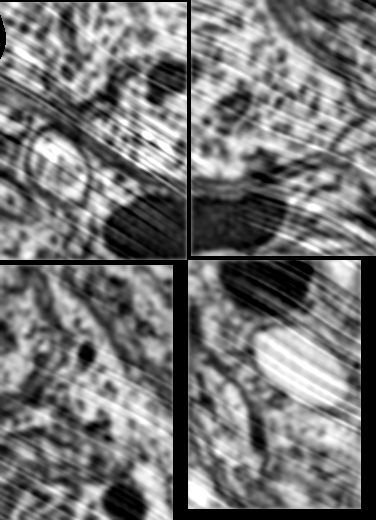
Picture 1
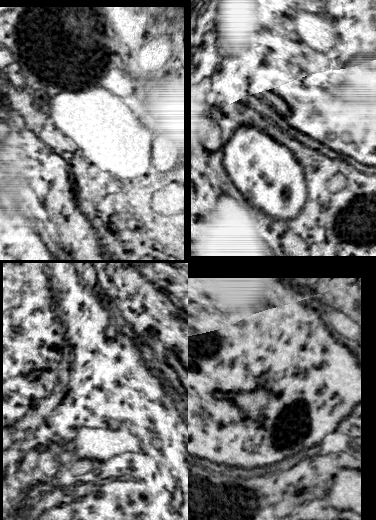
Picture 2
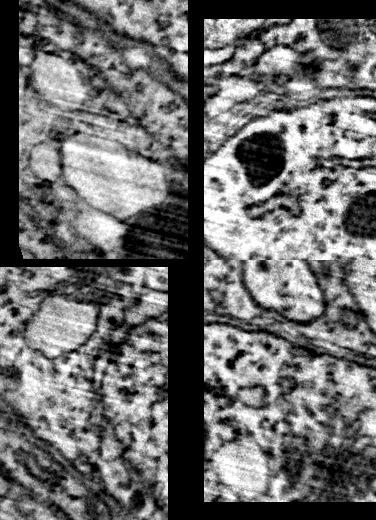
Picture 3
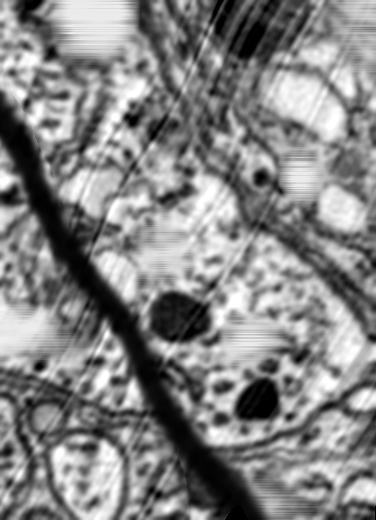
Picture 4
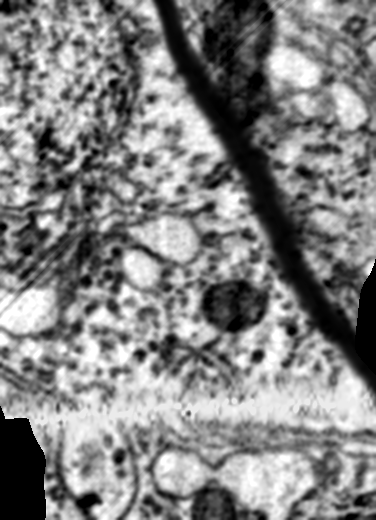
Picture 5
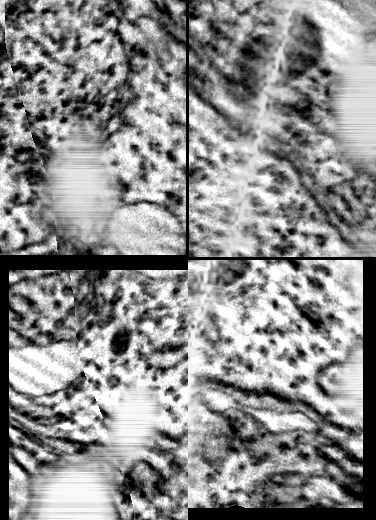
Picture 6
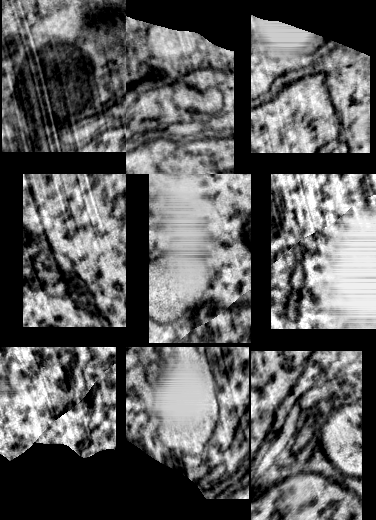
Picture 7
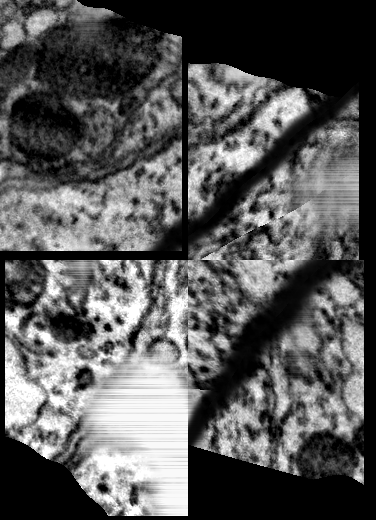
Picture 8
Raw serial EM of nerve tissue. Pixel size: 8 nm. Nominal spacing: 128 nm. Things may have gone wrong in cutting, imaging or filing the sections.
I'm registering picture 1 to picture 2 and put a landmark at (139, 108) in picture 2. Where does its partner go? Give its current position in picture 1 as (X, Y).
(339, 341)

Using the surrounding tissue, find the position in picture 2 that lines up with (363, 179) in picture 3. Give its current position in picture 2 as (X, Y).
(204, 376)

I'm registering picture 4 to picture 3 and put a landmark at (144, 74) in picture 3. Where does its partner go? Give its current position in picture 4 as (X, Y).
(248, 206)

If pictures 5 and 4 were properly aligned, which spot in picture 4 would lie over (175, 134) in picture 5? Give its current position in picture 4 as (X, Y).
(148, 143)

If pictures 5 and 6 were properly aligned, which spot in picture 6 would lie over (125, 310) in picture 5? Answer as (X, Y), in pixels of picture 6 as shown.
(122, 323)

